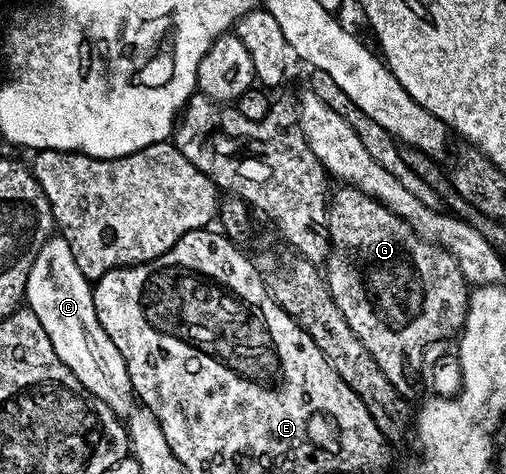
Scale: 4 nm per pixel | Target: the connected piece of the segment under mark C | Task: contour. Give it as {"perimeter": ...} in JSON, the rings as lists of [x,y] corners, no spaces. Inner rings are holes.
{"perimeter":[[[52,235],[38,251],[27,275],[26,290],[26,307],[37,314],[37,322],[41,322],[45,334],[49,334],[49,342],[53,342],[53,350],[57,350],[57,358],[73,370],[81,386],[106,402],[119,417],[126,417],[133,408],[127,363],[121,350],[113,344],[113,338],[101,326],[95,309],[92,281],[86,271],[73,262],[73,250],[69,250],[69,242],[63,235]]]}

